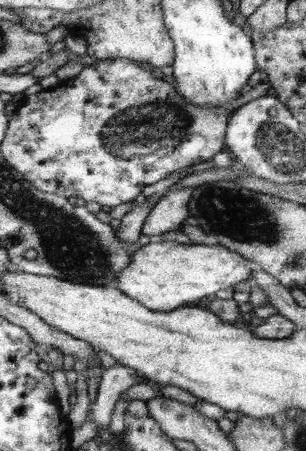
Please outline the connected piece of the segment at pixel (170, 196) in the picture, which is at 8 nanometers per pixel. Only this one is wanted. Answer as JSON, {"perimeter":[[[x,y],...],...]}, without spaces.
{"perimeter":[[[183,187],[165,193],[143,223],[142,235],[158,239],[165,233],[180,230],[189,218],[188,203],[193,189]]]}

